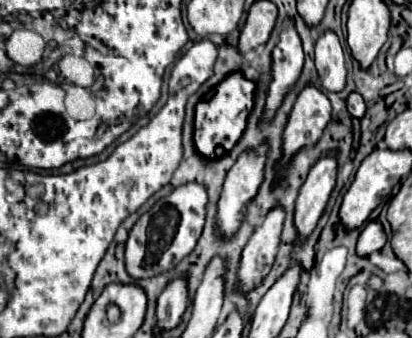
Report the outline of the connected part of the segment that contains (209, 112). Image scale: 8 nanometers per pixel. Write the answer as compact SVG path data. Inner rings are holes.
M242 73L228 75L218 87L210 101L200 101L196 105L194 117L194 145L196 151L206 159L220 159L228 153L240 139L246 129L246 119L254 105L254 83L248 81Z

